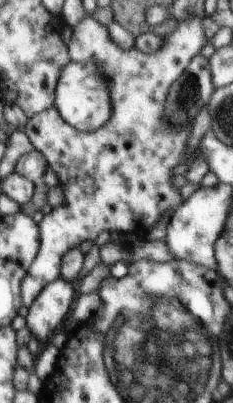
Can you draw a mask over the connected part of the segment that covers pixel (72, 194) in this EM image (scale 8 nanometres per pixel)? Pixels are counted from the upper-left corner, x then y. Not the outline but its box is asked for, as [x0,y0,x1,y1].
[21,16,205,307]

